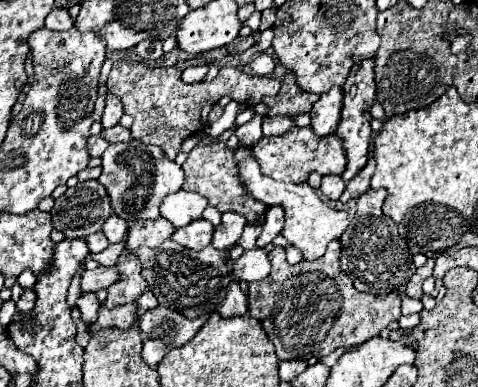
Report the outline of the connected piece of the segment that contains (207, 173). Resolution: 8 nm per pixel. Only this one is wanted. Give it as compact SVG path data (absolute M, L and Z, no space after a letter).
M224 142L218 144L200 144L194 146L192 152L188 154L188 160L182 164L182 170L186 174L186 180L182 184L184 190L192 190L202 194L204 198L208 198L208 202L218 208L220 212L238 212L242 214L248 222L256 222L258 216L266 210L266 204L254 200L244 186L238 180L238 170L236 170L236 162L234 162L234 152L230 152L226 148Z

